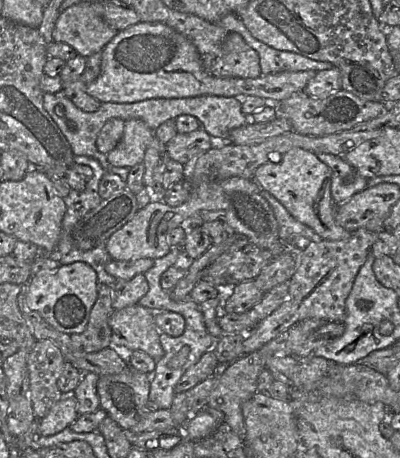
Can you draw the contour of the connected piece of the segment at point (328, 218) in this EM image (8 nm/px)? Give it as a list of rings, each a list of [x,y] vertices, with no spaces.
[[[292,148],[279,162],[269,161],[257,168],[254,180],[262,190],[272,194],[299,222],[312,228],[322,240],[345,241],[352,233],[335,220],[331,195],[331,169],[314,152]]]

